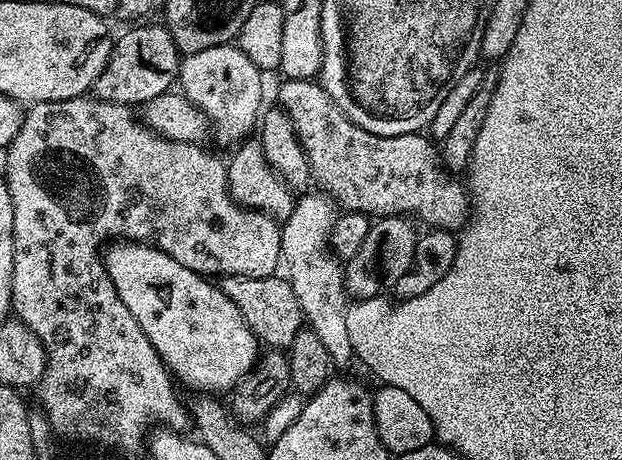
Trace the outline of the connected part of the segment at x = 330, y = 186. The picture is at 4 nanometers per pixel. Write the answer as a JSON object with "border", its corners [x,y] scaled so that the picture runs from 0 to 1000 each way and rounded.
{"border":[[[465,170],[450,180],[447,228],[465,252],[474,293],[487,315],[487,337],[494,341],[505,402],[553,459],[566,457],[592,470],[666,470],[675,485],[682,483],[682,493],[727,504],[743,502],[751,489],[760,457],[757,424],[749,402],[715,367],[707,320],[685,289],[606,296],[568,270],[511,176]]]}

